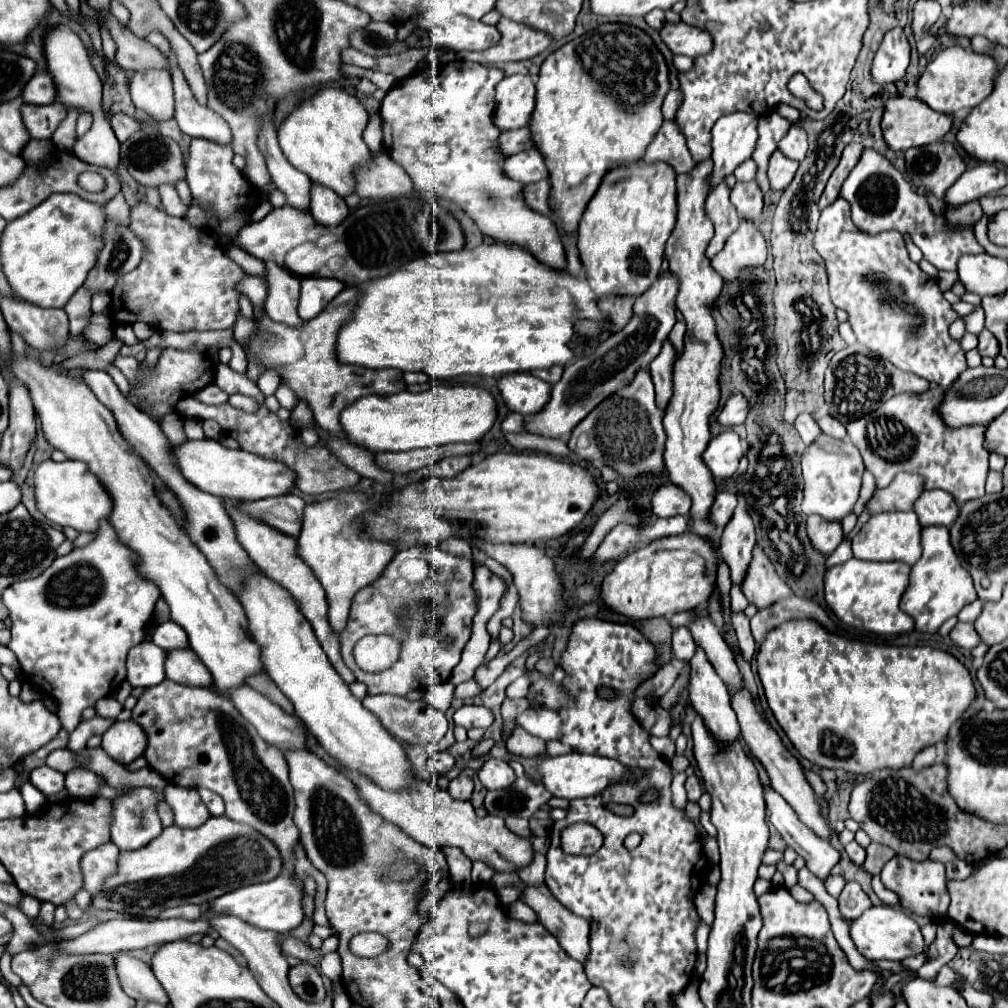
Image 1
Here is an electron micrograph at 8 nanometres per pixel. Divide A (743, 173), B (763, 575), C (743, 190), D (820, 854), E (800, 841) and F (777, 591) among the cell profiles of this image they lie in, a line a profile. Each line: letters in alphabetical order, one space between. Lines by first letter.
A
B F
C
D E

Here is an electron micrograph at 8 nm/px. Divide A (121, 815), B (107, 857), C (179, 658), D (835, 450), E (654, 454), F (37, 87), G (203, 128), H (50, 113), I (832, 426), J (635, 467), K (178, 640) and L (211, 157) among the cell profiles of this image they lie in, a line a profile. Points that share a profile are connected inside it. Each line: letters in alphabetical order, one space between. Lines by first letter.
A
B
C
D
E J
F
G
H
I
K
L

